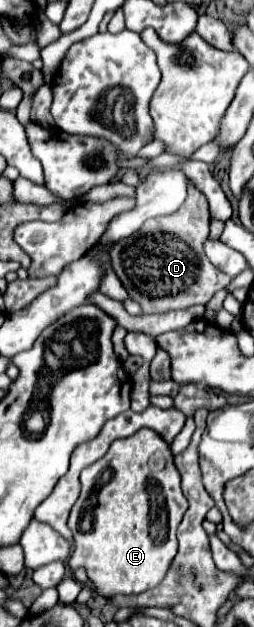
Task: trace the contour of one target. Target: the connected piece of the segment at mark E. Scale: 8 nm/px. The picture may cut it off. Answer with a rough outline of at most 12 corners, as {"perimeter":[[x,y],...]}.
{"perimeter":[[115,439],[69,515],[107,601],[163,581],[187,499],[167,441]]}

